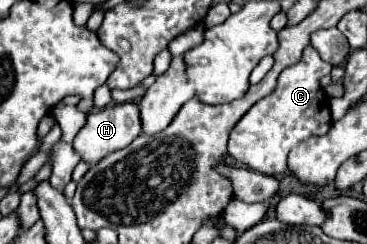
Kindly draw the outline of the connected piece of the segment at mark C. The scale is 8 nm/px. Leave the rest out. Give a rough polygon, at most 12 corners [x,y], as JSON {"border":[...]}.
{"border":[[311,45],[231,129],[229,157],[281,177],[331,127]]}

